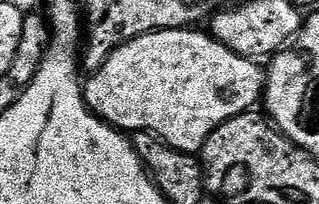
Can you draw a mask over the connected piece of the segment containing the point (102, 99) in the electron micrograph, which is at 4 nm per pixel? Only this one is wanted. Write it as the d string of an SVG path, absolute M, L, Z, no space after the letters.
M185 28L182 30L155 30L153 34L143 34L137 38L130 38L121 42L118 49L102 64L102 68L95 70L89 78L92 79L89 82L87 79L86 85L83 87L84 100L88 103L89 110L96 117L110 126L115 126L121 132L145 130L151 134L158 135L166 144L170 144L170 148L181 150L187 154L199 155L201 148L206 144L206 140L210 136L210 132L214 132L214 128L218 128L223 122L230 120L234 116L244 114L247 110L253 109L261 101L266 81L266 70L259 61L243 58L238 52L226 48L226 44L222 44L217 38L213 38L211 33L204 31L203 34L200 28Z

